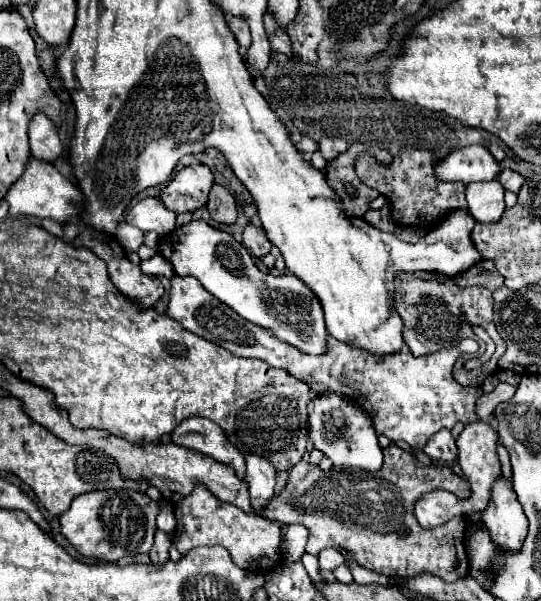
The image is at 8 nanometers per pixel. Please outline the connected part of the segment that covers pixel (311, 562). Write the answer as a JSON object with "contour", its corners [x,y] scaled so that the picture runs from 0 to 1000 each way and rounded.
{"contour":[[[562,920],[555,933],[558,933],[558,940],[566,943],[569,957],[573,957],[584,970],[603,970],[603,967],[591,960],[591,953],[588,953],[588,947],[591,947],[591,943],[588,943],[588,927],[580,927],[580,923],[573,923],[573,920]]]}

